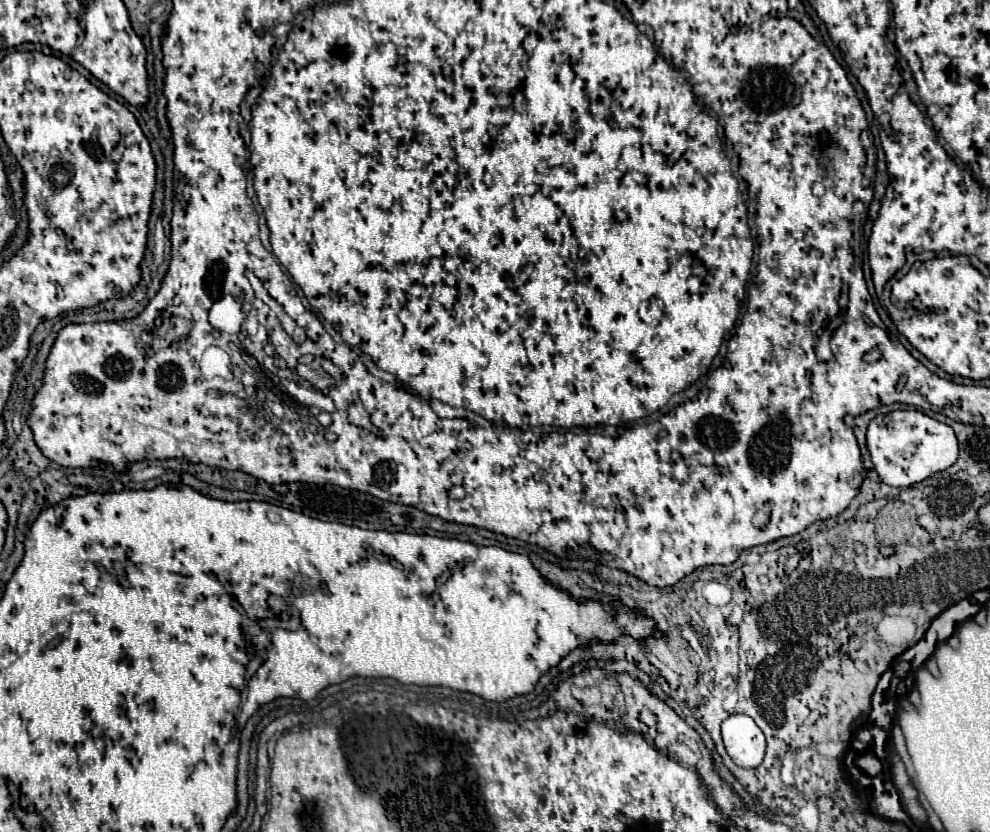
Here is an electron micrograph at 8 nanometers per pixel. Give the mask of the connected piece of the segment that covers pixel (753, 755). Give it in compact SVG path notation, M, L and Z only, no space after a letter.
M747 715L729 716L721 725L721 735L729 757L739 767L759 767L765 757L765 735Z

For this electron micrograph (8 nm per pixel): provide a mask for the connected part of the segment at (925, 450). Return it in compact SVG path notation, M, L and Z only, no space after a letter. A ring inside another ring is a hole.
M899 409L871 419L867 427L867 449L883 483L891 487L909 487L951 467L957 461L959 445L949 425L939 423L917 409Z

